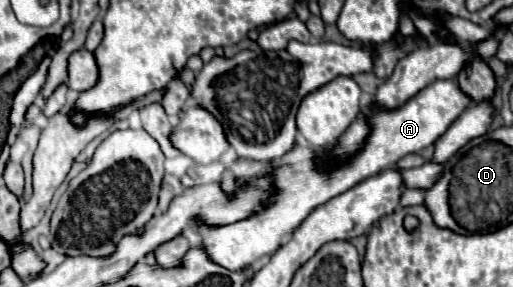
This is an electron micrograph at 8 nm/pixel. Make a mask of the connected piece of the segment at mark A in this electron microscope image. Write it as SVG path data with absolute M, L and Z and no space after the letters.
M455 78L449 80L435 80L427 88L423 88L415 98L411 98L405 106L397 108L395 112L373 112L369 116L371 122L371 134L365 142L363 152L359 152L349 164L333 170L333 172L319 172L317 170L317 152L315 148L295 146L291 152L287 152L281 160L275 160L275 186L277 194L273 196L271 206L267 206L261 214L235 222L231 226L221 228L207 228L199 226L197 230L203 236L203 246L209 254L209 258L229 270L241 270L245 266L251 266L257 260L269 258L283 242L285 234L291 234L319 204L325 204L333 196L343 194L345 190L353 188L361 180L379 174L381 170L393 168L395 162L407 154L419 152L431 144L457 120L457 116L471 104L473 100L457 86Z

